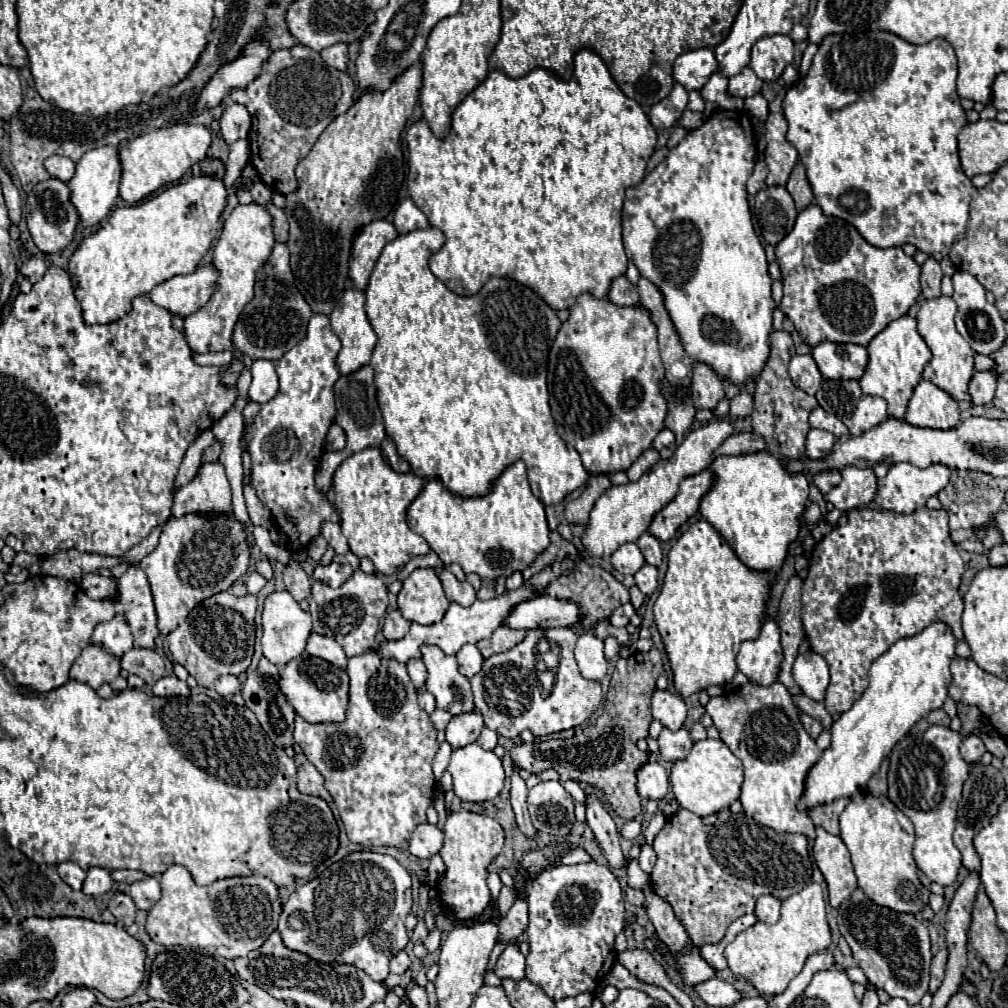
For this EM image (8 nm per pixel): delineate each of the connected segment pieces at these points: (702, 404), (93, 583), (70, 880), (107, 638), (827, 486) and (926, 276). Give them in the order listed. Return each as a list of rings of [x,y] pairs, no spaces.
[[[695,362],[693,364],[693,400],[697,408],[707,408],[707,410],[715,410],[717,402],[725,396],[723,390],[723,382],[719,378],[719,374],[703,364],[703,362]]]
[[[87,574],[83,576],[83,590],[87,596],[95,598],[95,600],[105,600],[105,598],[117,598],[119,592],[117,592],[117,580],[115,578],[107,578],[107,576],[101,576],[101,574]]]
[[[61,862],[57,866],[57,872],[59,872],[63,882],[67,882],[75,890],[81,890],[81,886],[85,882],[85,870],[79,864],[75,864],[75,862]]]
[[[119,614],[119,616],[111,618],[109,622],[99,624],[93,632],[93,644],[99,644],[101,648],[105,648],[107,652],[111,652],[119,658],[125,652],[129,652],[133,648],[133,636],[131,636],[131,628],[129,628],[125,616]]]
[[[827,470],[827,472],[819,472],[813,482],[815,482],[815,486],[825,494],[825,492],[829,492],[831,488],[835,488],[841,480],[843,480],[843,478],[841,478],[841,472],[839,472],[839,470]]]
[[[927,258],[927,262],[921,268],[921,288],[925,298],[937,298],[941,294],[939,292],[941,278],[943,278],[943,272],[939,268],[939,262],[933,258]]]

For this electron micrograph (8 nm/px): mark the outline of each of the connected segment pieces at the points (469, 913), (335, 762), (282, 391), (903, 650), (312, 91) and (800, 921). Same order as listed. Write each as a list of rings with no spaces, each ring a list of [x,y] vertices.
[[[467,810],[449,814],[443,832],[445,832],[445,844],[439,854],[441,854],[447,870],[445,870],[445,880],[441,880],[437,884],[437,890],[441,894],[441,904],[451,908],[455,918],[471,920],[471,918],[479,916],[491,900],[491,894],[489,894],[489,888],[485,882],[487,866],[501,852],[503,842],[505,842],[505,832],[503,832],[501,824],[495,822],[493,818],[473,814]]]
[[[365,652],[361,656],[355,656],[355,658],[349,658],[349,666],[347,666],[347,674],[349,674],[349,680],[351,680],[351,688],[349,688],[349,708],[347,708],[347,720],[345,722],[331,722],[331,724],[311,724],[311,722],[305,722],[301,716],[295,718],[295,742],[303,748],[303,754],[307,756],[307,760],[321,772],[321,776],[325,778],[325,788],[329,790],[329,794],[333,796],[333,802],[339,810],[339,816],[345,824],[345,832],[349,836],[351,842],[355,844],[361,844],[361,846],[395,846],[399,850],[407,850],[409,848],[409,838],[413,834],[413,830],[417,828],[417,824],[423,824],[427,822],[427,808],[431,806],[433,802],[433,796],[435,796],[435,776],[433,776],[433,758],[439,750],[439,742],[437,742],[437,730],[433,726],[433,722],[429,720],[429,714],[425,710],[421,710],[419,706],[419,700],[417,700],[417,690],[415,686],[411,684],[411,678],[407,674],[407,668],[405,664],[397,662],[397,660],[387,660],[383,656],[379,656],[377,652]]]
[[[315,314],[309,320],[305,338],[275,362],[279,374],[279,392],[261,406],[253,422],[249,442],[251,484],[259,500],[271,510],[275,524],[287,536],[287,548],[307,548],[319,534],[323,520],[339,522],[339,514],[331,508],[325,494],[315,488],[315,470],[323,454],[325,436],[335,422],[333,386],[339,378],[337,354],[339,338],[333,334],[329,316]]]
[[[943,622],[927,626],[913,638],[897,640],[869,668],[869,686],[863,696],[841,714],[831,726],[831,746],[823,750],[805,778],[805,792],[799,810],[809,812],[819,804],[831,804],[837,798],[863,794],[869,778],[879,770],[891,748],[911,730],[915,722],[931,710],[941,708],[951,684],[949,664],[955,658],[955,636]]]
[[[299,44],[287,50],[275,50],[271,58],[265,62],[261,76],[257,76],[245,90],[233,90],[229,98],[247,106],[247,110],[251,112],[251,164],[273,192],[287,196],[297,188],[295,166],[309,154],[309,150],[313,148],[321,132],[327,128],[327,124],[331,124],[331,120],[335,120],[339,114],[347,112],[347,108],[351,108],[351,104],[355,102],[355,82],[347,72],[339,72],[337,68],[323,64],[319,52]]]
[[[809,884],[799,894],[783,900],[781,920],[773,926],[757,922],[745,932],[737,934],[735,940],[725,948],[729,970],[735,976],[743,976],[751,982],[759,994],[775,996],[783,994],[789,982],[801,972],[809,954],[817,952],[819,946],[831,946],[831,932],[825,918],[825,902],[819,884]]]

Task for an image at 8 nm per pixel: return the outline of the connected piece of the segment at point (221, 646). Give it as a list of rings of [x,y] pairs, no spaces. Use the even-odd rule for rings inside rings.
[[[231,590],[219,592],[199,602],[191,610],[187,620],[167,636],[173,660],[183,664],[187,672],[195,676],[197,684],[205,688],[213,688],[215,678],[223,674],[239,676],[249,668],[253,658],[255,612],[257,612],[257,596],[253,594],[235,596]]]

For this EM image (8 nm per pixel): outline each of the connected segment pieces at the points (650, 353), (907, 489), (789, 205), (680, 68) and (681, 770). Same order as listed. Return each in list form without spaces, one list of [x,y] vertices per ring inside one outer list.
[[[581,294],[579,296],[575,306],[569,310],[569,318],[561,324],[559,334],[557,334],[557,338],[551,346],[547,388],[549,388],[549,404],[551,404],[551,412],[553,412],[555,424],[557,424],[557,432],[567,444],[571,444],[579,452],[581,462],[583,462],[583,466],[589,474],[609,474],[609,472],[617,472],[617,470],[629,470],[631,464],[647,448],[651,448],[655,436],[665,428],[665,418],[667,418],[667,402],[665,402],[665,396],[661,392],[663,376],[665,376],[665,368],[663,368],[663,360],[659,356],[657,328],[655,328],[651,316],[647,316],[647,310],[643,306],[617,306],[617,304],[611,304],[605,298],[595,298],[591,294]]]
[[[899,462],[889,468],[885,478],[879,478],[875,502],[881,508],[887,508],[887,510],[893,510],[899,514],[911,514],[911,512],[923,508],[933,494],[939,494],[949,484],[949,478],[951,478],[951,468],[947,468],[945,464],[931,464],[927,468],[915,468],[913,464]]]
[[[769,186],[755,196],[755,216],[761,226],[761,236],[767,244],[777,246],[793,228],[797,210],[785,186]]]
[[[701,48],[681,54],[673,64],[673,78],[687,90],[701,90],[703,84],[719,70],[713,48]]]
[[[707,738],[695,742],[689,756],[673,764],[669,780],[671,780],[671,790],[683,808],[699,816],[709,816],[719,812],[721,808],[729,808],[731,802],[739,798],[743,782],[743,764],[739,758],[733,756],[733,752],[721,740]]]

